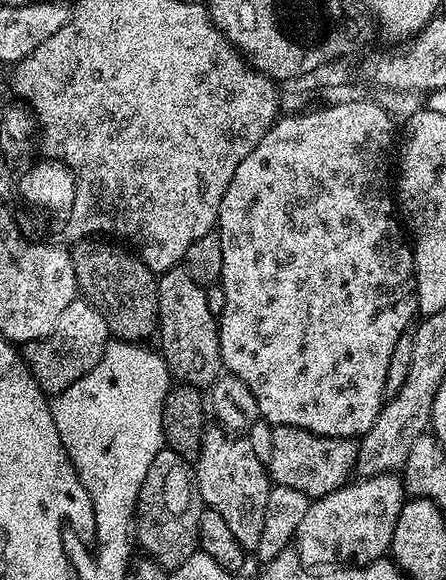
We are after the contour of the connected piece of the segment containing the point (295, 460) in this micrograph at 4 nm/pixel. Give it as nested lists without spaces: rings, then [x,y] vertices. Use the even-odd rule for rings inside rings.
[[[274,426],[271,461],[267,465],[270,480],[279,487],[299,489],[299,493],[308,495],[310,500],[321,499],[350,482],[357,466],[358,446],[356,438],[327,437],[298,427]]]

